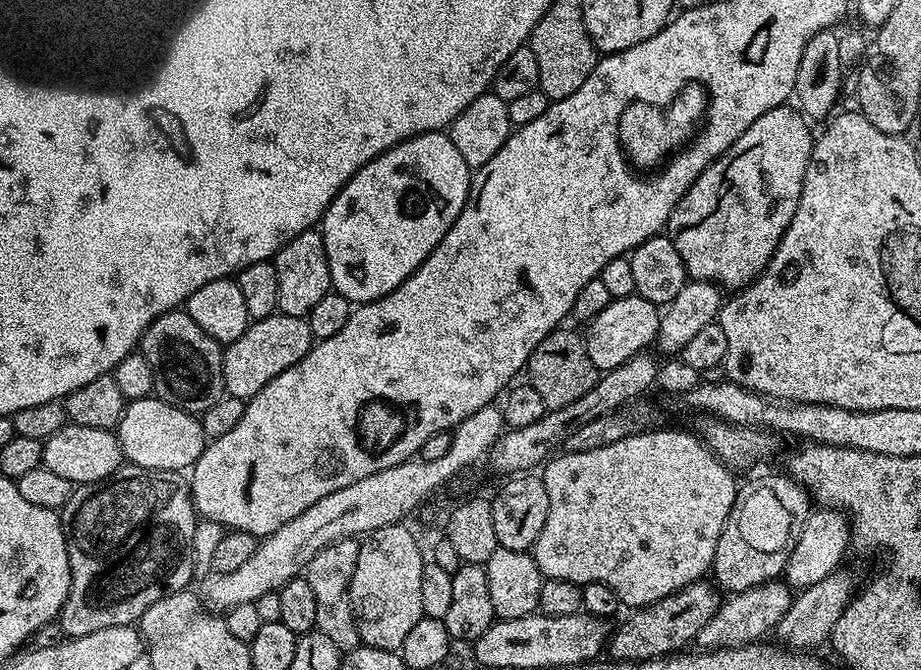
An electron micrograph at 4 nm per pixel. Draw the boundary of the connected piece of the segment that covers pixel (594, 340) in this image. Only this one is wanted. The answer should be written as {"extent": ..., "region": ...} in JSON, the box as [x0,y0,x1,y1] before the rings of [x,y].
{"extent":[583,294,661,373],"region":[[[635,294],[612,299],[602,314],[587,321],[588,332],[583,333],[583,338],[586,354],[590,354],[590,362],[594,362],[601,373],[612,372],[634,354],[645,351],[655,341],[660,314],[661,309],[657,305]]]}

